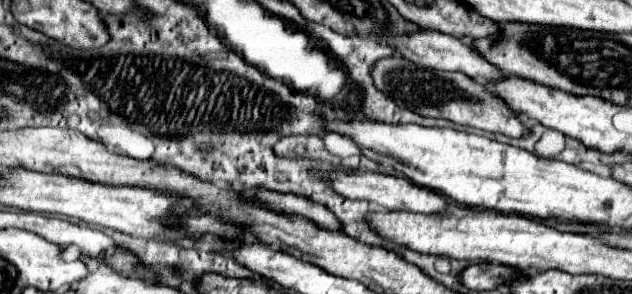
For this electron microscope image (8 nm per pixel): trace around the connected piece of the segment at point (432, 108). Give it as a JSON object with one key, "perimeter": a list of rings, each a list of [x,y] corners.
{"perimeter":[[[393,55],[375,61],[371,69],[371,79],[383,95],[391,97],[399,107],[405,107],[419,115],[443,117],[457,125],[467,125],[491,133],[505,133],[511,137],[521,137],[527,133],[527,127],[505,103],[501,103],[501,99],[497,99],[481,83],[469,79],[463,73],[447,73],[419,67],[415,63],[409,63],[409,59],[403,59],[401,55]]]}

